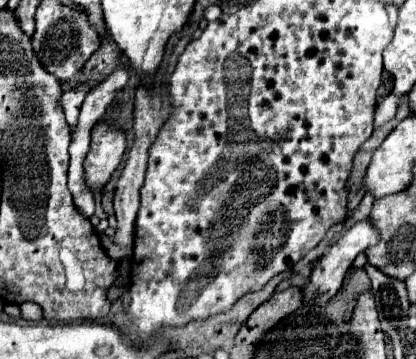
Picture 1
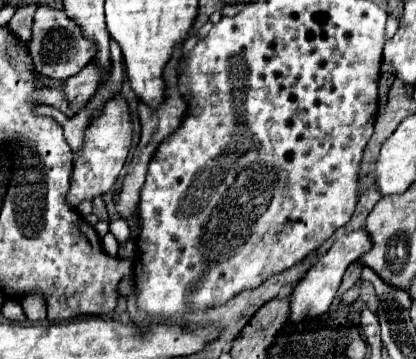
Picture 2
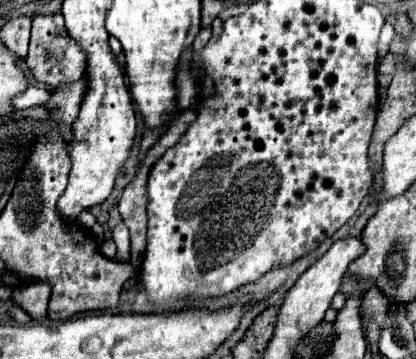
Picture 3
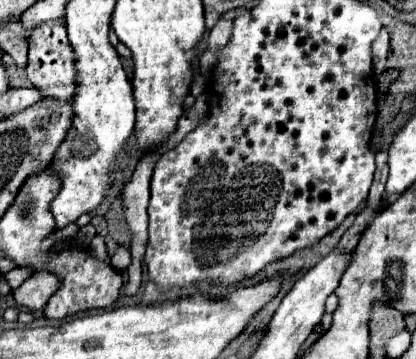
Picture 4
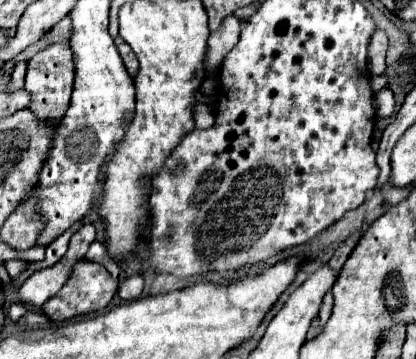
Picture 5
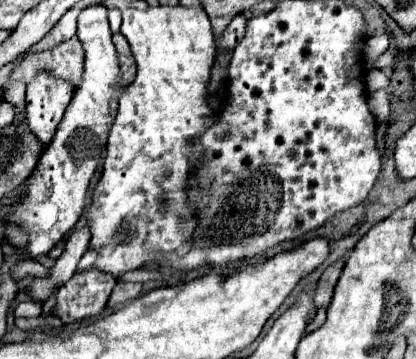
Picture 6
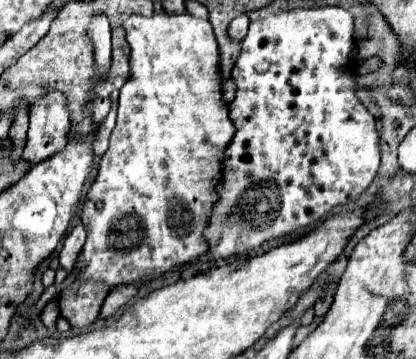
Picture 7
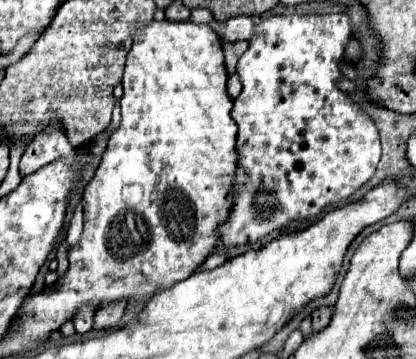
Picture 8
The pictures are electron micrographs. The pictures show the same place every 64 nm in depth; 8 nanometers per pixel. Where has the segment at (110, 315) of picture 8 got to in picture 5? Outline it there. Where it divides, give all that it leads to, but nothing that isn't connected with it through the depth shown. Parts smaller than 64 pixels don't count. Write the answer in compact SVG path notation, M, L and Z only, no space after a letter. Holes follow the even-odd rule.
M132 274L126 282L120 284L118 288L118 296L122 300L136 300L140 294L142 294L142 288L144 288L144 280L142 280L142 274Z

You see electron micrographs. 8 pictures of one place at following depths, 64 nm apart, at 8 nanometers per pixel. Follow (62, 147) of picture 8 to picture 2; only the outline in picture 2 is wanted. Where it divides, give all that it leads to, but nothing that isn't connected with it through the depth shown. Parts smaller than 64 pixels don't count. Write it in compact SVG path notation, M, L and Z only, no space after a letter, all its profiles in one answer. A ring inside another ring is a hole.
M48 4L38 6L34 14L32 40L28 44L28 50L36 70L50 80L68 80L96 56L96 44L82 36L80 26L74 20L70 20L62 8L54 8Z

